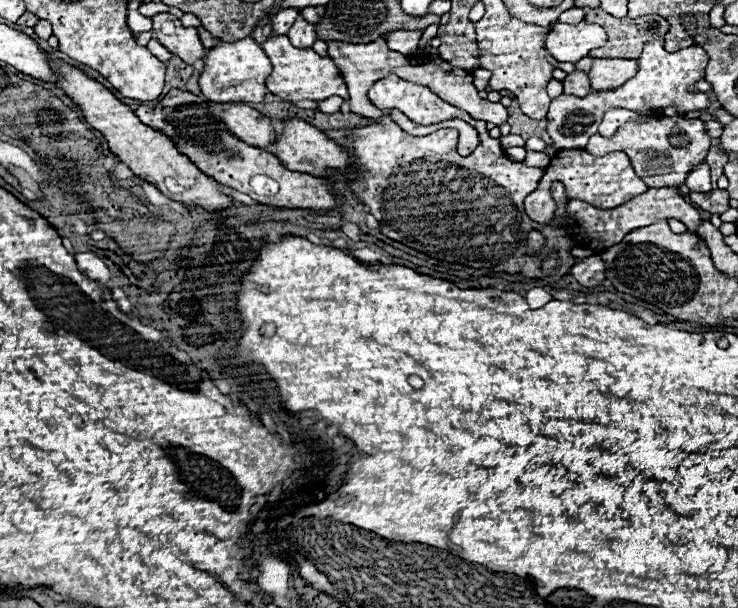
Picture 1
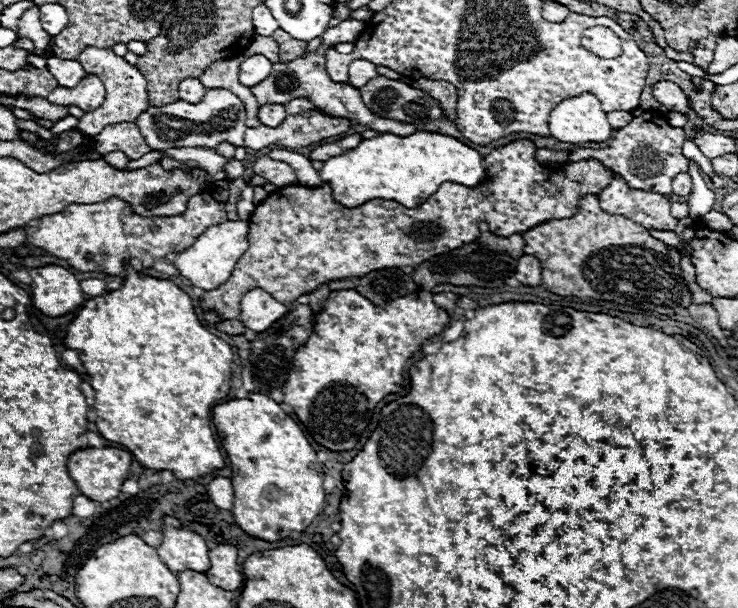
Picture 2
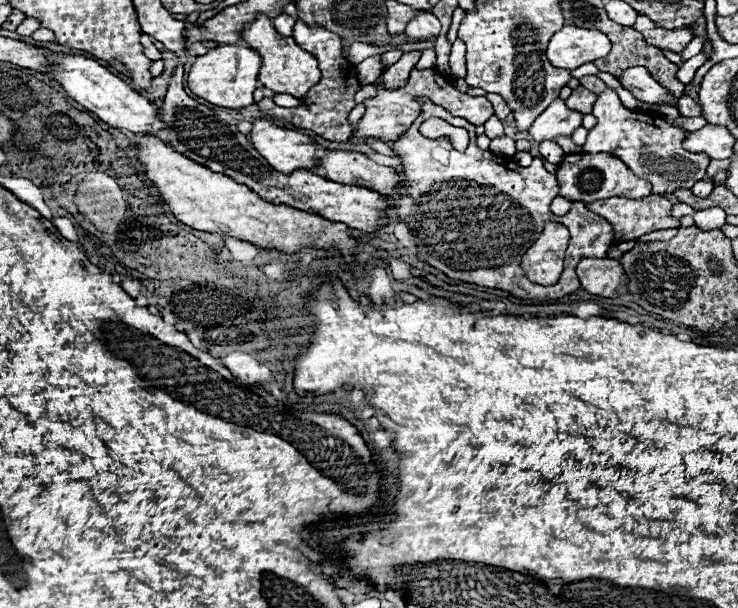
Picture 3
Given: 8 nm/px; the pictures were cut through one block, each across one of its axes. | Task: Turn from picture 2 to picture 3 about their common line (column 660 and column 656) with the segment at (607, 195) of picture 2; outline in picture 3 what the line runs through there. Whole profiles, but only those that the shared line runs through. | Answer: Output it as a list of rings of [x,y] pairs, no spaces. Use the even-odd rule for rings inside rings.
[[[650,194],[642,200],[632,200],[632,198],[622,198],[622,196],[612,196],[606,200],[598,200],[598,202],[590,202],[586,204],[592,212],[604,216],[612,226],[614,226],[614,234],[616,240],[636,240],[642,234],[654,232],[654,230],[670,230],[670,228],[680,228],[680,220],[670,216],[670,200],[658,196],[658,194]]]

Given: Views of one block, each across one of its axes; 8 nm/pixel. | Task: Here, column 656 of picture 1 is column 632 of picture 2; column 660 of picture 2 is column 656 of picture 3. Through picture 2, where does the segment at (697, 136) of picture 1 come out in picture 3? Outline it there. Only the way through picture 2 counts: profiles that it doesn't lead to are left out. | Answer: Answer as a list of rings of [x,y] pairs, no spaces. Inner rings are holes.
[[[606,86],[606,90],[598,96],[592,114],[598,118],[598,124],[588,132],[584,152],[606,152],[620,158],[626,166],[632,168],[636,176],[642,176],[652,184],[654,194],[670,194],[676,188],[692,188],[698,180],[706,176],[710,158],[686,152],[682,148],[682,140],[686,136],[682,128],[670,126],[660,116],[654,118],[644,112],[626,110],[612,88]]]

